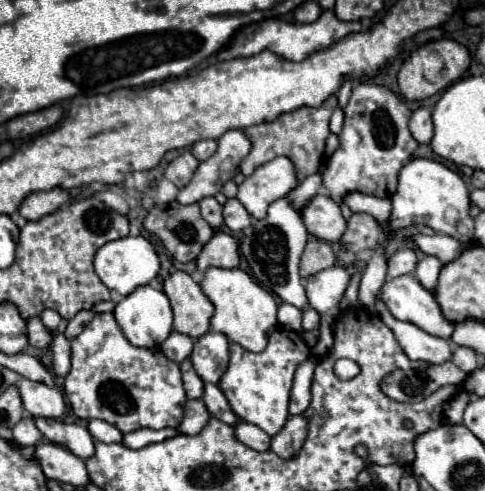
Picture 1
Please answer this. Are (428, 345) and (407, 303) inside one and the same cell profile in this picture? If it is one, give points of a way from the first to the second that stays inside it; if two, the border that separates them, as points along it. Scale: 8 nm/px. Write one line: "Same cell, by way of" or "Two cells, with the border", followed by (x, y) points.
Two cells, with the border (380, 299), (385, 303), (386, 309), (389, 309), (389, 312), (397, 320), (411, 322), (411, 324), (419, 326), (421, 330), (451, 342)

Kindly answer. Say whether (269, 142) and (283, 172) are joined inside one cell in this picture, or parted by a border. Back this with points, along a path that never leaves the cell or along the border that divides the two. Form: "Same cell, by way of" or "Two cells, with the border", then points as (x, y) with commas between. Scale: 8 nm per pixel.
Two cells, with the border (247, 177), (253, 174), (259, 166), (264, 166), (275, 158), (286, 156), (293, 163), (298, 181)

